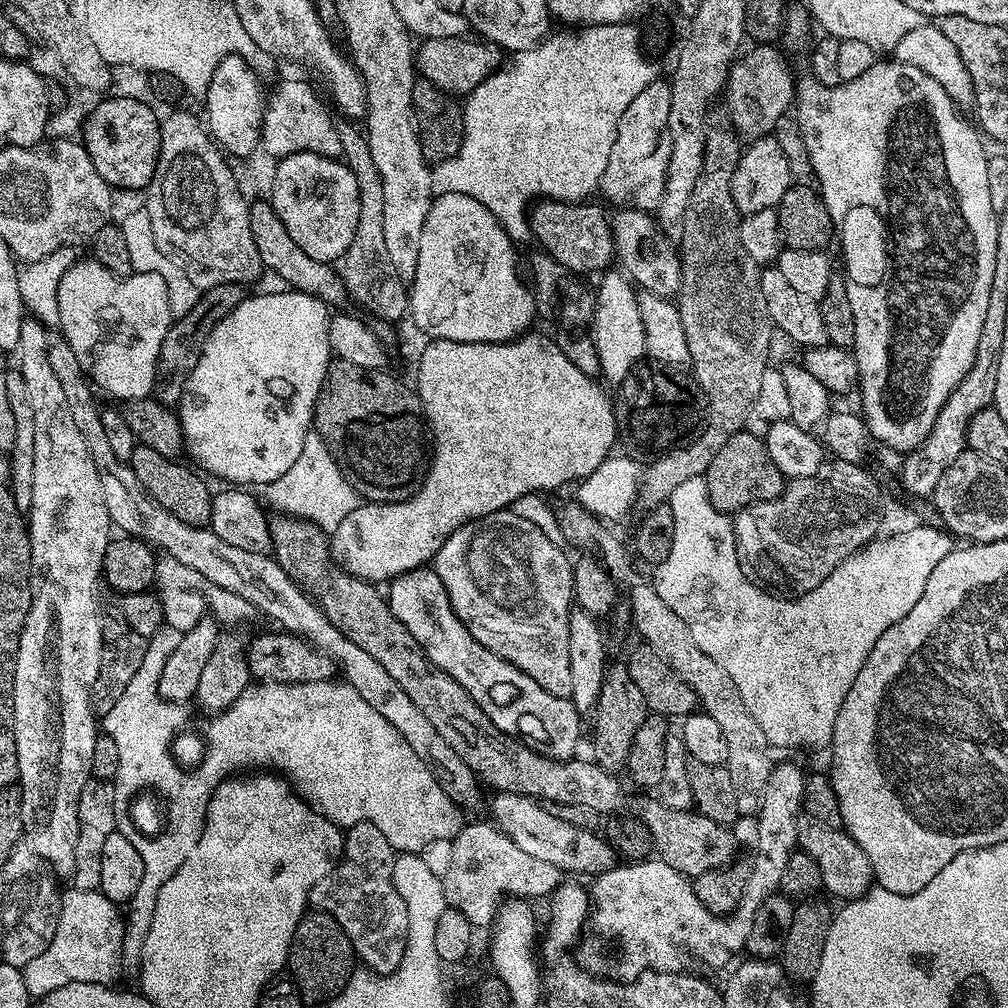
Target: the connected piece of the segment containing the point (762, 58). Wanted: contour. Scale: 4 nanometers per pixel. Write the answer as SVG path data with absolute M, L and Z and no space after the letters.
M756 44L748 53L745 51L733 63L732 69L728 71L728 83L722 89L722 100L728 103L728 112L732 115L730 121L731 127L745 141L755 142L763 136L773 135L777 130L776 127L780 124L780 119L784 115L789 115L790 109L794 104L794 75L792 76L792 68L788 65L788 60L779 52L779 47L771 44Z

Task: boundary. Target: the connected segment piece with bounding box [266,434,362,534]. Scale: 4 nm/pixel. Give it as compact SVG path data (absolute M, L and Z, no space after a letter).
M315 434L308 435L306 442L302 442L302 450L294 466L290 466L282 478L274 478L274 482L266 486L266 492L269 500L267 503L272 503L277 513L314 522L314 526L321 528L325 534L338 530L338 522L342 522L342 518L346 518L346 514L350 514L350 510L362 502L354 486L346 482L326 442Z

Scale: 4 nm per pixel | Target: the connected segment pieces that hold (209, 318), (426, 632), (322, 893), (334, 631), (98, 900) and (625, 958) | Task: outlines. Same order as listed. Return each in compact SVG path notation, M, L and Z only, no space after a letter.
M223 284L213 288L203 289L200 293L200 301L185 316L173 319L172 324L166 330L166 338L162 342L162 350L158 350L158 366L156 367L156 381L152 387L154 399L159 404L165 404L170 409L179 405L186 382L198 366L198 358L202 358L202 346L206 346L206 338L210 338L210 330L226 314L230 314L236 306L246 298L246 288L243 284Z
M435 567L415 568L406 574L396 576L387 585L386 599L394 618L398 618L398 622L402 622L402 626L406 626L410 634L414 634L414 642L422 646L431 664L450 674L450 678L454 678L454 682L458 682L458 686L462 686L462 690L466 690L466 694L470 694L470 698L474 698L474 702L482 706L486 718L490 718L490 722L494 722L498 730L523 740L536 752L555 760L570 760L577 755L576 747L580 744L581 712L572 705L569 697L555 696L550 694L550 690L542 690L542 686L538 686L538 682L534 682L530 674L518 670L518 666L494 654L494 650L482 646L482 642L478 642L474 634L466 630L458 614L454 614L446 588L442 586L442 578L438 578Z
M358 822L344 832L344 850L326 878L310 890L308 904L317 912L330 914L342 926L352 943L357 961L376 974L392 974L406 959L408 911L402 894L394 886L394 862L397 853L386 842L386 834L370 822Z
M49 335L47 358L54 374L57 375L58 382L61 383L74 426L85 439L90 458L97 467L98 478L102 481L102 498L106 498L106 510L110 514L113 525L117 529L120 527L119 531L123 535L137 536L165 555L182 562L184 566L198 570L198 574L202 574L214 586L238 594L255 611L257 608L262 615L277 620L280 623L277 625L283 631L300 636L309 644L327 652L342 669L342 676L346 683L354 686L354 690L362 694L362 699L368 705L374 706L374 710L378 710L378 714L382 714L382 718L386 718L386 722L390 722L402 734L403 740L418 754L420 760L435 769L436 780L447 797L462 810L476 809L482 802L480 790L482 786L476 774L446 742L446 738L443 738L442 734L439 734L438 730L435 730L434 726L427 721L426 714L411 701L406 690L395 682L394 678L390 678L386 666L381 666L372 655L366 654L362 646L350 642L350 638L346 638L346 634L342 634L342 630L338 630L338 626L334 626L334 622L326 618L324 609L316 603L315 599L309 596L300 585L295 584L286 574L286 570L282 570L282 566L278 566L275 556L266 552L250 554L250 550L230 546L227 542L222 542L222 538L218 538L218 534L214 534L211 528L199 524L187 524L182 518L174 518L170 510L166 510L158 501L153 500L142 486L142 482L138 482L131 465L127 461L120 460L113 453L102 425L102 410L96 404L91 381L84 375L74 350L71 350L70 344L66 342L63 335Z
M69 887L67 891L60 898L60 917L52 945L22 969L29 997L45 996L62 986L70 986L70 982L111 985L115 981L112 979L121 975L120 955L124 941L121 909L99 890Z
M780 763L773 767L770 778L766 778L766 786L758 797L760 821L756 824L757 856L754 856L752 873L742 890L742 898L734 912L727 914L711 912L705 904L698 902L698 894L694 894L691 879L659 858L624 862L608 872L599 873L593 879L596 881L590 884L590 911L586 927L579 937L578 947L574 952L580 967L597 978L627 982L637 980L642 973L649 970L683 972L686 968L684 959L687 956L693 956L698 963L705 964L708 968L720 968L728 963L731 965L732 956L739 957L747 949L750 926L754 926L754 914L758 914L758 906L762 906L762 902L766 902L766 898L779 889L782 874L786 871L786 862L797 847L796 811L799 813L802 808L805 779L806 772L803 772L798 765Z

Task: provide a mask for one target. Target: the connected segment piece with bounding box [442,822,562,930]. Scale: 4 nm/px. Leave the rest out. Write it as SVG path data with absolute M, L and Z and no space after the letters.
M465 823L461 827L450 841L452 853L448 856L448 869L442 872L445 905L462 910L476 930L487 929L493 923L505 897L548 898L562 882L561 868L550 866L550 862L542 862L539 858L530 858L530 854L518 850L495 823L487 823Z

